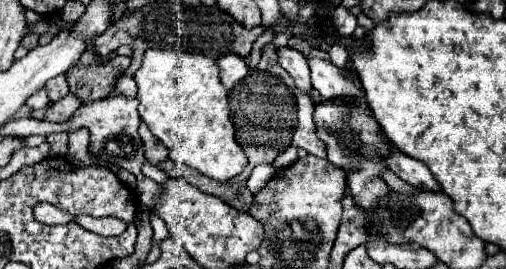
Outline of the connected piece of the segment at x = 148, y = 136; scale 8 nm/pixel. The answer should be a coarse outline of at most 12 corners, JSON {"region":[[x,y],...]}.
{"region":[[139,125],[145,159],[153,165],[169,157],[147,125]]}

